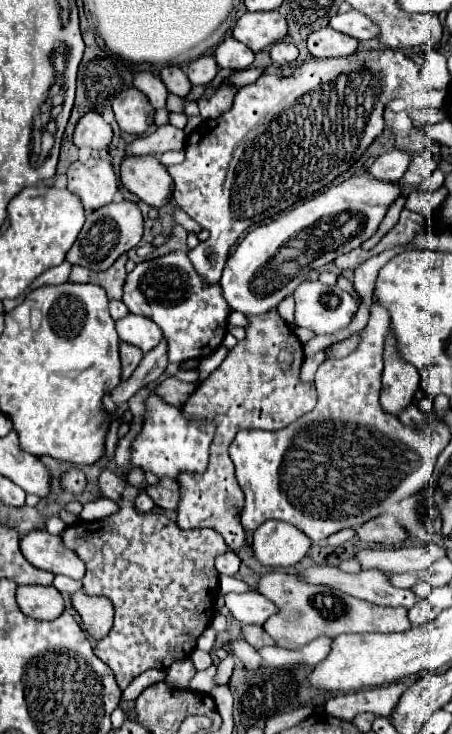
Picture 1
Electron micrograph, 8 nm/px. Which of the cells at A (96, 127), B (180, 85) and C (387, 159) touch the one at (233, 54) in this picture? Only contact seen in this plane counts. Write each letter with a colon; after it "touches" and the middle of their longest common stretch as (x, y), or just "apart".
A: apart
B: apart
C: apart

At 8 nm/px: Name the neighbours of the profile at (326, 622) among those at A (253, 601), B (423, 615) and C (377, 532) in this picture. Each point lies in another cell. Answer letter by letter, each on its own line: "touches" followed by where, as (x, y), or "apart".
A: touches (271, 601)
B: touches (409, 618)
C: apart

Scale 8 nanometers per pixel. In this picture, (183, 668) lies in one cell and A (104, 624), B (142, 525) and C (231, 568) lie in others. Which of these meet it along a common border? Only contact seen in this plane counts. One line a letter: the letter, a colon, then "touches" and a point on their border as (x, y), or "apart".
A: apart
B: touches (176, 661)
C: apart

